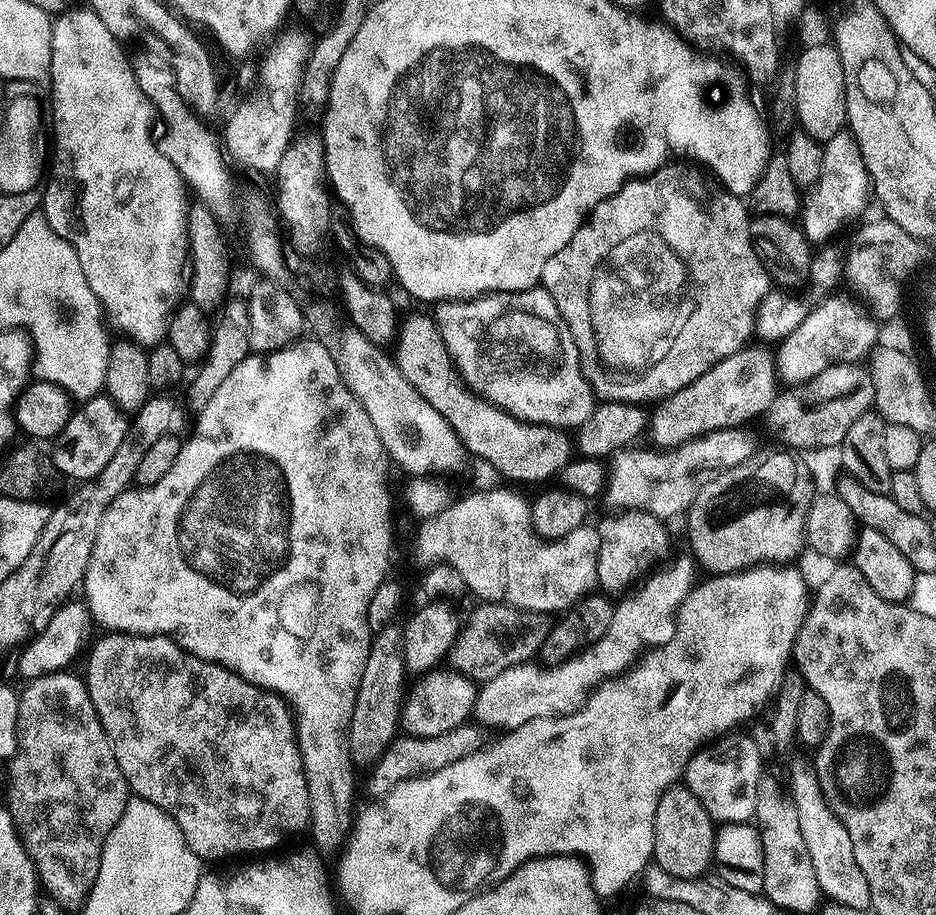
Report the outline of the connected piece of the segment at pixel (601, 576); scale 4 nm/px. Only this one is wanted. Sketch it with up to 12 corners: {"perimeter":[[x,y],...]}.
{"perimeter":[[624,510],[595,525],[596,582],[624,594],[667,554],[661,517]]}

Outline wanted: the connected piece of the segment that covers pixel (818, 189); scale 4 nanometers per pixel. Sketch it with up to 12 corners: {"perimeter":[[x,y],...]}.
{"perimeter":[[851,131],[823,145],[820,180],[798,224],[824,246],[870,200]]}

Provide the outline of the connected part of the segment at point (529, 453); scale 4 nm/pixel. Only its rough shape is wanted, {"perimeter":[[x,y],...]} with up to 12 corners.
{"perimeter":[[408,316],[395,333],[402,378],[473,457],[508,480],[559,477],[567,431],[481,400],[440,327]]}

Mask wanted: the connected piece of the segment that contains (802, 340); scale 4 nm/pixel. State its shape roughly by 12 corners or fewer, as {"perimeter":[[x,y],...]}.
{"perimeter":[[844,296],[821,299],[774,352],[785,385],[877,347],[877,321]]}

